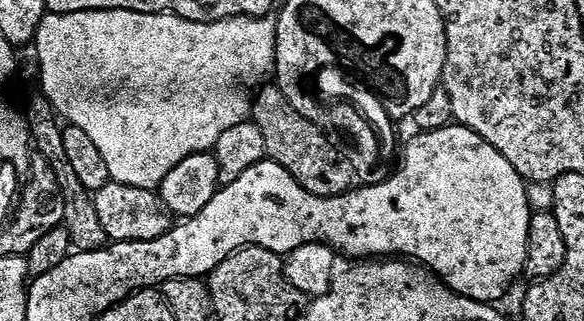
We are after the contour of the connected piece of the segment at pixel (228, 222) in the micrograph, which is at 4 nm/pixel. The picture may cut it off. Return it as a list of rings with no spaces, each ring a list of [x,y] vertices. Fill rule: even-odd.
[[[269,158],[239,170],[232,183],[219,186],[218,191],[205,201],[195,214],[182,221],[182,265],[197,263],[202,270],[209,271],[232,252],[247,245],[262,246],[285,255],[300,244],[312,241],[326,244],[326,235],[330,235],[330,197],[320,197],[302,188],[289,171]]]

